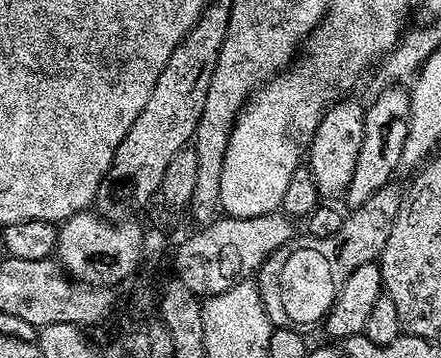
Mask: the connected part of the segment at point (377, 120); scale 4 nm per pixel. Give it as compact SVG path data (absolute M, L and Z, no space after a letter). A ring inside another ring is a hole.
M390 88L384 91L374 105L369 105L366 114L366 125L364 126L364 146L360 146L360 162L356 162L356 174L352 174L352 186L346 191L345 203L350 203L351 209L362 208L380 190L391 187L390 179L394 176L394 171L402 168L402 155L404 154L404 142L408 142L410 137L410 104L411 95L398 88Z

